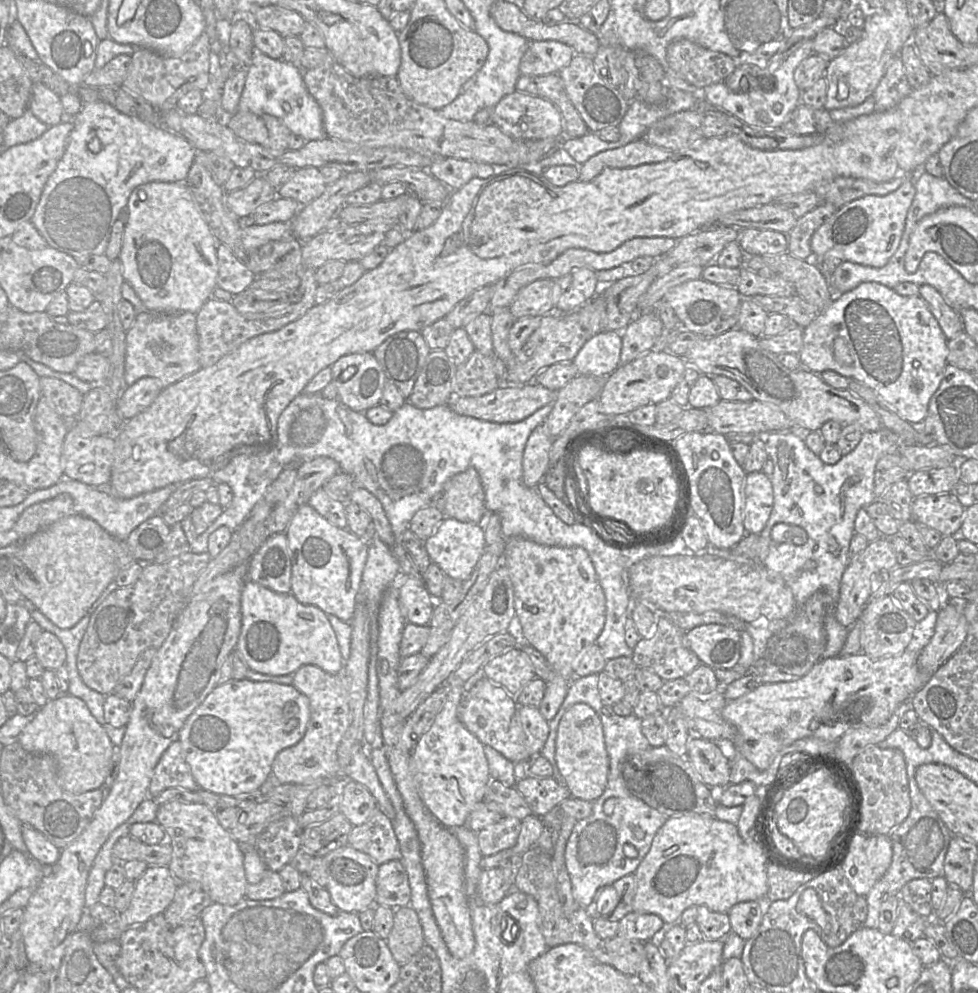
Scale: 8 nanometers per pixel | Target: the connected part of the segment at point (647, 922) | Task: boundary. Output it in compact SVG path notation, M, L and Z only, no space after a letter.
M631 911L619 921L617 935L645 943L650 941L663 926L664 922L658 915Z

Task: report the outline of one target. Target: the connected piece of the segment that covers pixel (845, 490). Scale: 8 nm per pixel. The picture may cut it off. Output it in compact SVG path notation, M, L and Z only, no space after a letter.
M882 428L878 431L863 432L861 440L857 447L849 454L842 456L841 459L834 465L828 465L823 463L820 460L819 456L815 455L806 446L806 444L803 441L803 435L800 431L769 433L765 436L759 437L764 437L765 449L768 455L768 460L770 460L773 464L773 472L770 476L770 480L773 487L774 503L768 522L765 528L759 534L758 553L756 555L756 561L765 568L779 574L785 580L787 585L792 590L797 611L799 611L799 609L803 607L806 601L818 590L826 590L829 593L829 595L832 597L832 608L834 608L839 597L841 578L845 568L848 565L848 549L851 538L855 533L854 521L856 514L861 508L865 508L867 505L876 500L874 496L874 475L876 465L880 458L883 457L885 454L897 452L898 448L900 447L900 436L887 428Z

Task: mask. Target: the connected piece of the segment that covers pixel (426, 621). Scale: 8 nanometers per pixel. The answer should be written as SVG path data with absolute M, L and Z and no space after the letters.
M401 575L398 580L399 603L407 622L429 626L435 600L419 577Z

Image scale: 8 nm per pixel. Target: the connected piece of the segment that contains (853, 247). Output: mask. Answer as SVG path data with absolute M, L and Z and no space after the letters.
M908 178L897 190L887 195L867 195L838 208L812 235L811 261L820 264L827 252L834 251L842 262L874 268L885 266L899 247L915 194L914 180Z

